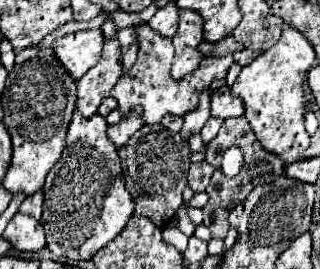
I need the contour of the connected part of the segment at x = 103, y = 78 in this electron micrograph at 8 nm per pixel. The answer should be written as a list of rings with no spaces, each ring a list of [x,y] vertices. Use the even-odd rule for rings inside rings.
[[[105,39],[99,63],[77,81],[77,109],[85,117],[95,115],[103,97],[111,95],[111,89],[121,75],[123,65],[119,63],[119,43],[115,43],[115,39]]]

